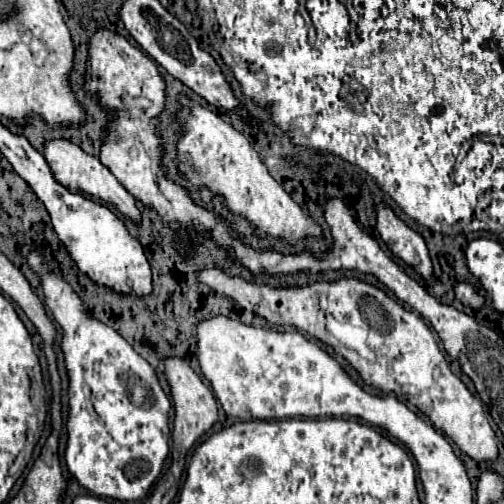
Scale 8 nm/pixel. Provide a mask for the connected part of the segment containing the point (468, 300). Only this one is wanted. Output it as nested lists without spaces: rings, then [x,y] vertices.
[[[459,282],[459,284],[455,286],[455,294],[457,294],[457,298],[459,298],[463,304],[467,304],[467,306],[473,306],[473,308],[483,306],[481,294],[479,294],[471,284],[467,284],[467,282]]]

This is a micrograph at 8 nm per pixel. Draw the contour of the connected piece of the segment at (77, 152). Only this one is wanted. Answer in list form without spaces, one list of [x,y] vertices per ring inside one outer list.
[[[61,138],[61,140],[47,140],[43,146],[45,146],[43,156],[45,156],[45,160],[47,160],[47,164],[49,164],[53,176],[55,176],[55,180],[59,184],[63,184],[65,188],[69,188],[73,192],[75,190],[83,190],[85,194],[101,198],[103,202],[115,206],[133,224],[141,224],[141,210],[137,208],[135,198],[131,194],[127,194],[127,190],[117,182],[117,178],[95,156],[83,152],[77,144],[69,142],[65,138]]]

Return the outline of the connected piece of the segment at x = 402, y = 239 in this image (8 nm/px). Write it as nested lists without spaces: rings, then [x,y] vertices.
[[[385,204],[375,206],[375,210],[377,210],[377,230],[385,244],[391,248],[391,252],[399,256],[407,266],[411,266],[413,272],[419,274],[423,280],[431,280],[433,264],[425,240],[415,230],[405,226]]]

